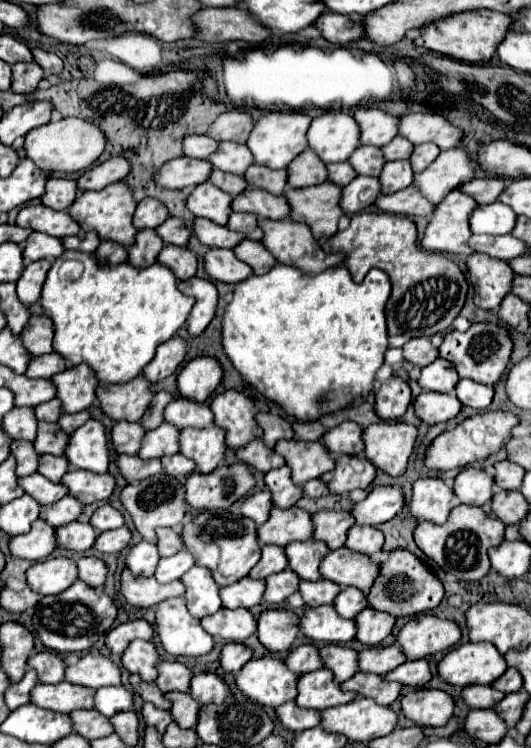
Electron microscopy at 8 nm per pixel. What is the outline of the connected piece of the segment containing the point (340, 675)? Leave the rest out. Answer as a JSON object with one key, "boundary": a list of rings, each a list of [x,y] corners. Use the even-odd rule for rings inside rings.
{"boundary":[[[325,645],[319,649],[319,657],[323,661],[323,667],[333,671],[333,677],[337,683],[343,683],[351,679],[357,669],[357,651],[343,647],[343,645]]]}

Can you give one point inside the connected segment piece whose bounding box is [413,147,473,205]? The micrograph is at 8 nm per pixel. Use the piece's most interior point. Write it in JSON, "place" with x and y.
{"place":[451,169]}

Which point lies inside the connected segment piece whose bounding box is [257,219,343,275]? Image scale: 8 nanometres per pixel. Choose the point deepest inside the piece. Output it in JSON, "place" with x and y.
{"place":[290,243]}

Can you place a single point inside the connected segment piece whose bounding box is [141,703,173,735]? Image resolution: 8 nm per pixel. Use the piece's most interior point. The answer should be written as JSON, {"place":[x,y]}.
{"place":[159,719]}

